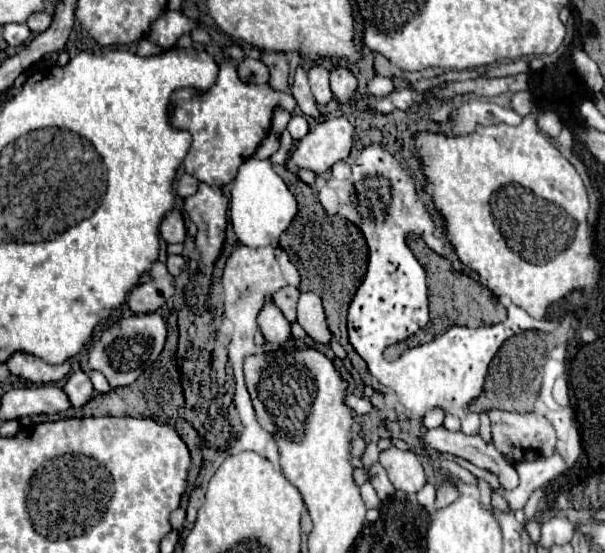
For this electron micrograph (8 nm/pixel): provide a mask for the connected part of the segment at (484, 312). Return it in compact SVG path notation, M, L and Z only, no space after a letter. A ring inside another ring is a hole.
M410 235L406 239L408 247L426 269L428 275L428 299L430 299L430 323L436 333L444 333L452 325L468 325L468 327L482 327L496 323L496 303L488 289L484 289L472 277L456 271L448 259L434 253L420 235Z

